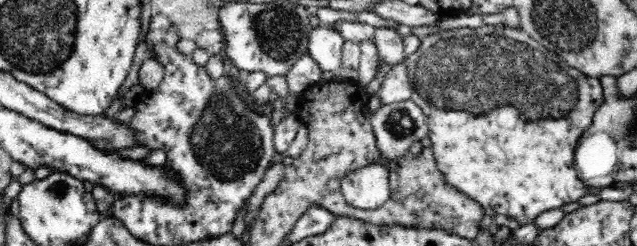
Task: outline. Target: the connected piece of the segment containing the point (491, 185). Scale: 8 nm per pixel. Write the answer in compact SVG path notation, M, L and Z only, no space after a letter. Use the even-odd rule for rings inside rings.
M501 24L431 34L421 39L418 50L405 61L414 89L412 99L427 117L430 148L443 179L479 202L497 225L515 230L531 223L542 212L561 208L585 196L589 188L578 177L573 156L583 130L590 127L595 111L603 104L605 95L599 78L569 67L559 55L535 43L522 29L513 30Z

